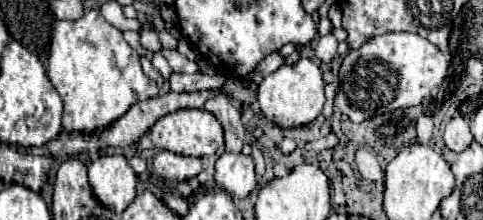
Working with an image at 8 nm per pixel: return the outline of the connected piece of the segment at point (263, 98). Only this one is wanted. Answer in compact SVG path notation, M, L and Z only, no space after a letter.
M300 59L296 65L288 67L282 65L274 73L266 75L264 81L258 87L258 103L270 121L284 129L292 127L302 127L306 123L312 123L324 107L324 81L322 81L322 71L312 59Z

